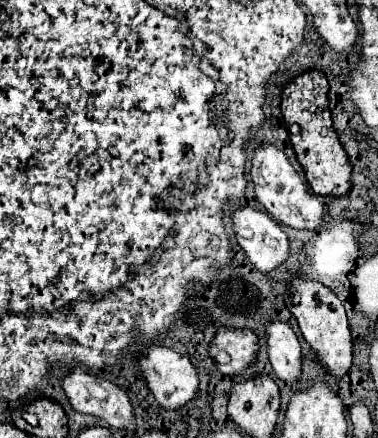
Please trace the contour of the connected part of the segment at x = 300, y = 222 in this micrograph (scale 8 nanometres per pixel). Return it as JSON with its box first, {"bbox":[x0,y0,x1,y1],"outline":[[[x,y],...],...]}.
{"bbox":[251,145,325,231],"outline":[[[265,145],[257,149],[251,161],[251,179],[255,183],[257,201],[261,201],[261,205],[277,223],[293,229],[309,229],[309,231],[321,225],[325,213],[323,205],[319,203],[315,193],[311,193],[309,187],[301,181],[301,177],[297,175],[297,171],[293,169],[293,165],[289,163],[287,155],[281,149],[273,145]]]}

